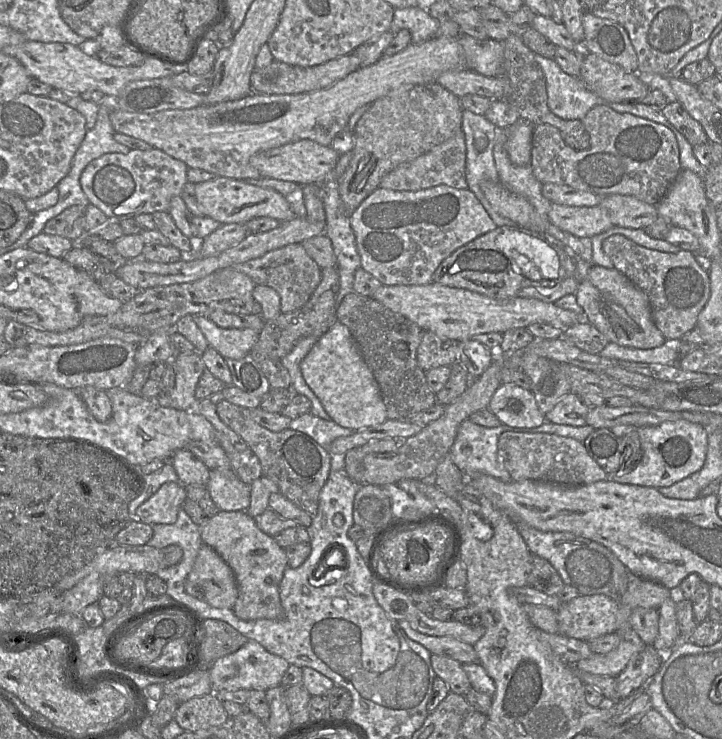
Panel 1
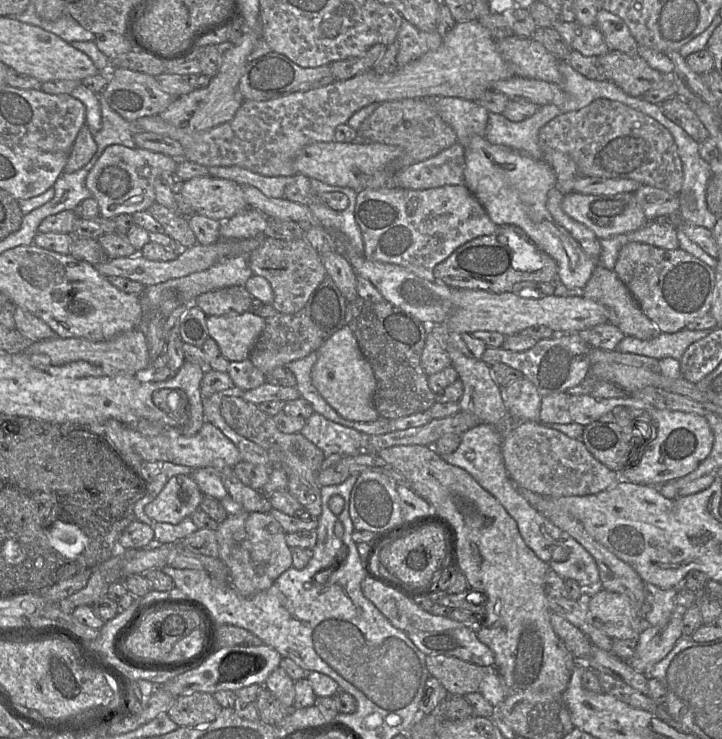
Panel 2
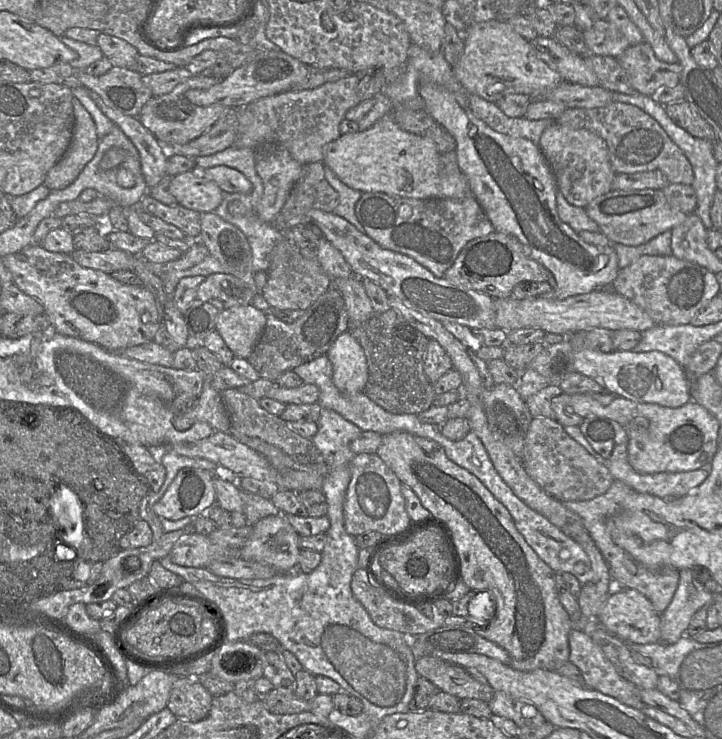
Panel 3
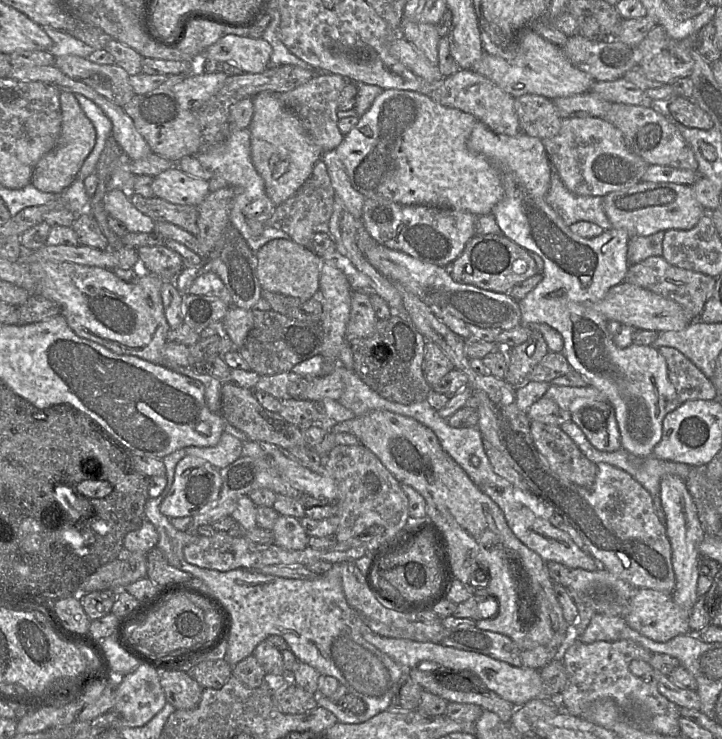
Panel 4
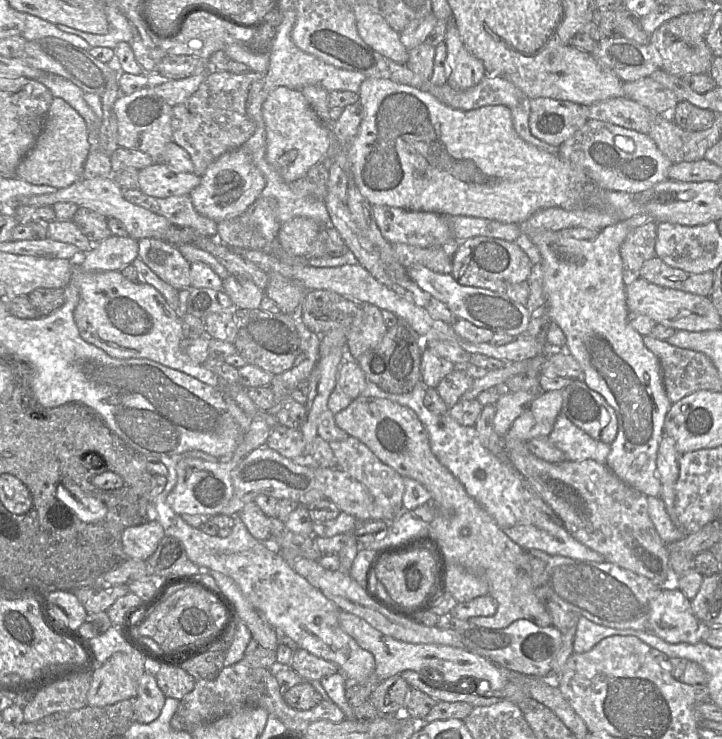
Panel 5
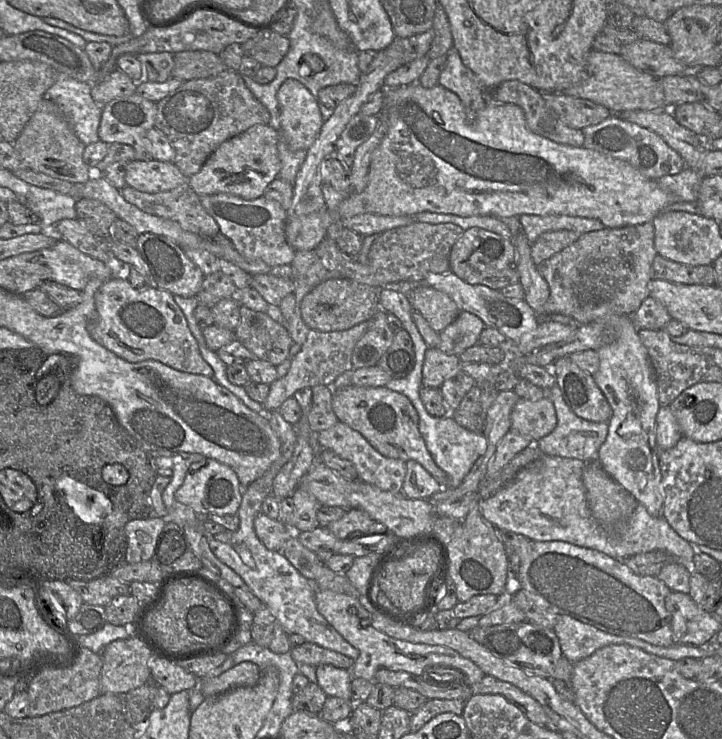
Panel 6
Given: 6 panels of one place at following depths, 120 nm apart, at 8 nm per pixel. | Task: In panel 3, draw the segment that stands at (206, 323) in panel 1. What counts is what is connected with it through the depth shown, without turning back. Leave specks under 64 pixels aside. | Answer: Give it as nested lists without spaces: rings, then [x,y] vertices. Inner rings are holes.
[[[252,304],[221,310],[215,330],[221,335],[234,357],[247,359],[266,325],[265,312]]]

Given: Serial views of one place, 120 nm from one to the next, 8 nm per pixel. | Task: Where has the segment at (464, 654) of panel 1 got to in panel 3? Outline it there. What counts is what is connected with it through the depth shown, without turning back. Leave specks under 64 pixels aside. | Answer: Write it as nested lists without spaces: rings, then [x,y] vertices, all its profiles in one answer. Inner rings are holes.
[[[442,625],[415,637],[429,655],[432,652],[477,653],[495,658],[506,665],[510,663],[505,649],[478,635],[469,627]]]

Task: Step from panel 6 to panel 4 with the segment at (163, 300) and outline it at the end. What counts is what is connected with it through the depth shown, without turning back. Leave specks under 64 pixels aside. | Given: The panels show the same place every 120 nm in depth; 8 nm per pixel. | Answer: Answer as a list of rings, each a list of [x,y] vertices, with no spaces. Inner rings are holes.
[[[30,260],[29,267],[37,281],[37,293],[59,304],[61,314],[78,336],[97,342],[117,354],[137,356],[200,381],[205,387],[207,407],[213,413],[221,413],[221,380],[209,374],[199,374],[189,366],[168,365],[162,358],[162,349],[171,330],[164,315],[161,287],[165,280],[162,277],[141,271],[136,282],[125,282],[108,268],[49,260]]]

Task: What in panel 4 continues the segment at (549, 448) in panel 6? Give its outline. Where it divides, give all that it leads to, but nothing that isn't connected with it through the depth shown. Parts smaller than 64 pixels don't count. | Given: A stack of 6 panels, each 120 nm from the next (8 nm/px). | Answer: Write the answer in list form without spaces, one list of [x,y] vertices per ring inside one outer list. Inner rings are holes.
[[[572,421],[560,427],[591,462],[610,464],[627,472],[650,493],[652,499],[659,495],[660,482],[665,476],[675,475],[685,481],[689,475],[691,466],[688,464],[660,460],[653,456],[637,457],[623,448],[614,452],[600,451]]]

